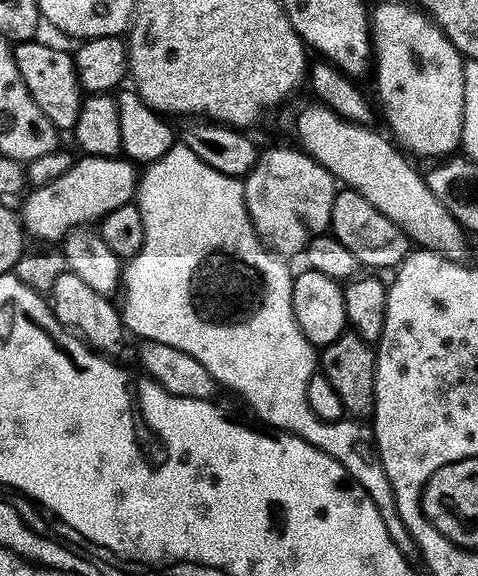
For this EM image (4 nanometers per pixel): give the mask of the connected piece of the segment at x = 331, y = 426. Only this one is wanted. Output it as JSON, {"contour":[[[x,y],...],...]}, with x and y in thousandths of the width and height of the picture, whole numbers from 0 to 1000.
{"contour":[[[370,247],[364,248],[358,260],[349,260],[349,267],[341,267],[341,274],[333,274],[324,283],[310,286],[293,300],[287,314],[282,352],[287,363],[299,372],[303,418],[295,429],[295,439],[268,453],[257,465],[262,528],[255,526],[251,536],[253,552],[262,557],[264,571],[276,582],[280,576],[282,582],[295,583],[293,589],[297,592],[322,590],[324,594],[341,594],[341,601],[366,601],[366,608],[383,608],[383,615],[400,615],[400,622],[410,622],[421,634],[433,635],[433,642],[441,642],[441,649],[452,656],[456,668],[464,675],[481,674],[483,679],[498,681],[529,707],[531,719],[542,727],[556,729],[565,736],[556,736],[565,745],[582,750],[605,750],[613,757],[634,760],[634,767],[651,767],[651,774],[692,788],[692,795],[701,795],[701,802],[709,802],[709,809],[718,809],[724,823],[745,840],[759,844],[759,851],[768,851],[776,872],[785,872],[785,885],[793,885],[793,892],[801,892],[801,906],[810,911],[810,927],[818,927],[826,948],[835,948],[835,955],[843,960],[862,960],[868,951],[864,936],[860,927],[851,924],[851,913],[843,913],[843,899],[835,899],[835,885],[826,878],[822,845],[818,837],[810,837],[810,823],[801,816],[801,802],[789,792],[789,774],[780,769],[778,741],[747,726],[724,726],[709,733],[676,733],[676,726],[661,722],[642,698],[642,663],[651,663],[651,656],[659,649],[659,641],[667,632],[667,618],[659,609],[657,599],[649,597],[646,589],[634,580],[634,573],[626,573],[626,559],[617,559],[617,538],[613,536],[615,474],[611,470],[605,472],[603,462],[596,460],[603,457],[590,446],[556,431],[548,424],[546,415],[540,413],[538,401],[529,398],[529,387],[513,356],[510,318],[494,306],[458,302],[458,295],[433,288],[433,281],[425,281],[425,274],[416,274],[416,267],[400,262],[385,247]]]}

